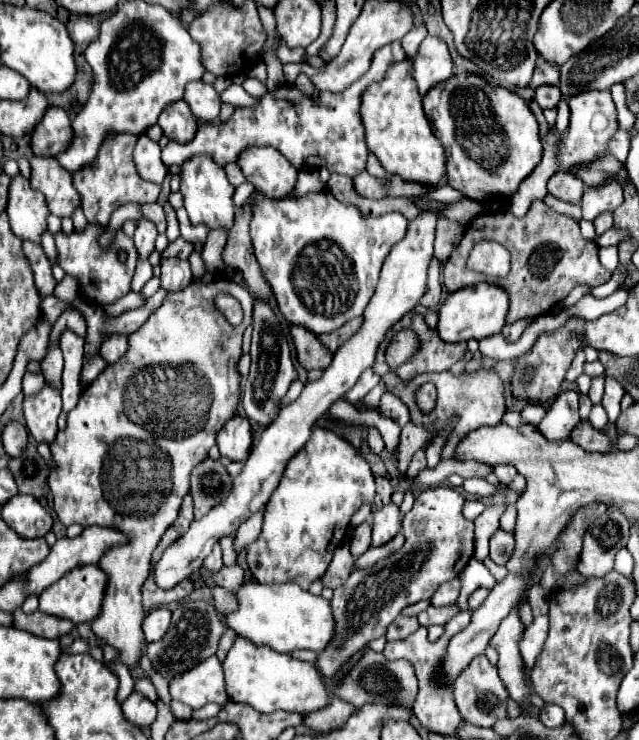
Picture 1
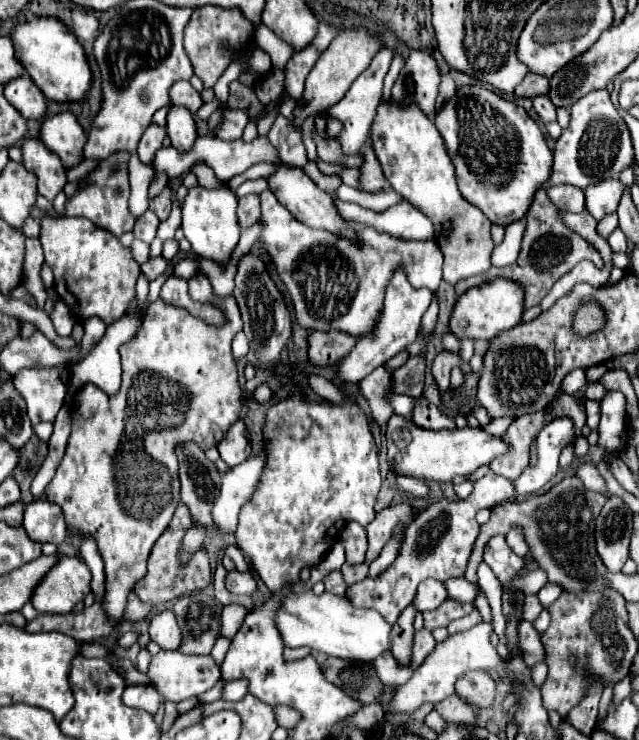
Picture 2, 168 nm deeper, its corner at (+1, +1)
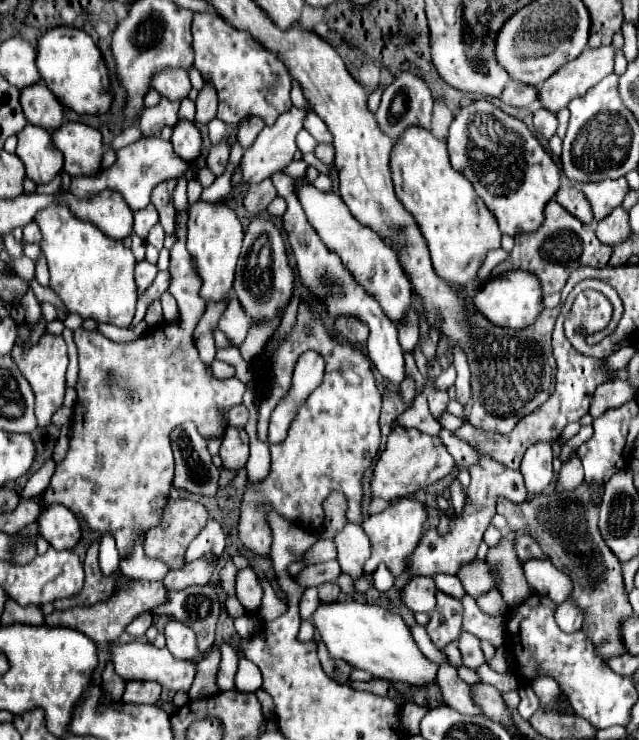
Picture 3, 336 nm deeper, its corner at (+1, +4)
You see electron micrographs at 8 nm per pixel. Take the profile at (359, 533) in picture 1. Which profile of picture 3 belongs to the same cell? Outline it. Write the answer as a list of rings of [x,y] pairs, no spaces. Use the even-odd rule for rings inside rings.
[[[346,523],[344,529],[334,537],[338,547],[338,563],[350,577],[360,577],[364,561],[370,557],[370,541],[364,529],[356,523]]]

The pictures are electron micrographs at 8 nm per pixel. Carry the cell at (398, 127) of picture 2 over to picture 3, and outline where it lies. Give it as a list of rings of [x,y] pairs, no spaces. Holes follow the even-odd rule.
[[[420,125],[408,127],[392,147],[390,171],[392,171],[392,181],[394,181],[394,187],[396,187],[396,195],[400,197],[400,203],[414,215],[420,231],[424,233],[436,275],[442,277],[444,281],[452,283],[452,285],[458,285],[458,287],[474,281],[476,271],[480,269],[486,253],[490,249],[500,247],[502,233],[498,231],[498,223],[492,217],[492,213],[486,209],[482,199],[474,193],[474,187],[470,185],[470,181],[466,177],[462,177],[450,165],[446,141],[436,139],[432,135],[432,131],[428,131]]]

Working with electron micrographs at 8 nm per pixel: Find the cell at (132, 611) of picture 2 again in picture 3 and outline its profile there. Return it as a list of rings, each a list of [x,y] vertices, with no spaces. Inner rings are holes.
[[[130,579],[130,585],[120,587],[118,591],[114,591],[110,599],[98,601],[92,607],[74,607],[74,609],[68,609],[68,611],[54,611],[52,615],[46,617],[44,623],[50,625],[50,627],[58,625],[58,627],[78,629],[86,637],[90,637],[94,643],[114,643],[120,637],[120,633],[124,633],[124,629],[132,623],[132,619],[146,613],[148,609],[160,607],[162,603],[166,603],[166,589],[164,589],[162,581],[136,581],[136,579]]]

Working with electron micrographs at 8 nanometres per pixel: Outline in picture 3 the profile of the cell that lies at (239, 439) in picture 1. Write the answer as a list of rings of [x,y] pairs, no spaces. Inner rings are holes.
[[[228,427],[220,445],[222,465],[226,469],[240,469],[248,461],[248,437],[244,429]]]

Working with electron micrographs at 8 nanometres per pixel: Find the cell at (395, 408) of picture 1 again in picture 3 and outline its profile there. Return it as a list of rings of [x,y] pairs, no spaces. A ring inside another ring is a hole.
[[[586,279],[582,283],[578,283],[572,293],[568,295],[560,315],[558,315],[558,321],[556,321],[556,327],[554,327],[554,335],[552,335],[552,347],[554,347],[554,357],[558,359],[558,373],[556,373],[556,386],[555,391],[544,405],[540,405],[538,409],[534,409],[534,413],[528,413],[526,417],[522,417],[522,421],[516,423],[516,427],[512,429],[510,435],[502,435],[502,433],[492,433],[492,431],[482,431],[482,429],[476,429],[472,427],[470,423],[464,423],[462,427],[458,427],[454,431],[454,435],[458,435],[460,439],[466,439],[466,443],[470,447],[474,447],[478,453],[484,453],[484,455],[490,455],[494,461],[510,467],[510,469],[518,469],[520,467],[520,461],[522,461],[522,455],[524,451],[528,449],[528,445],[536,443],[538,441],[549,441],[557,439],[562,433],[566,425],[572,423],[572,421],[580,421],[582,415],[588,413],[588,407],[590,407],[590,397],[594,393],[594,389],[608,381],[612,375],[610,373],[604,373],[602,371],[602,361],[590,361],[588,357],[582,357],[580,353],[574,351],[574,347],[570,345],[570,341],[566,339],[564,335],[564,319],[572,307],[572,301],[576,299],[578,293],[582,293],[585,289],[597,289],[603,293],[612,303],[613,314],[610,323],[606,329],[598,331],[598,333],[592,333],[586,337],[586,343],[588,345],[596,345],[598,341],[602,341],[606,335],[610,335],[614,329],[616,329],[623,313],[623,303],[618,297],[618,293],[606,285],[604,281],[598,281],[598,279]]]

